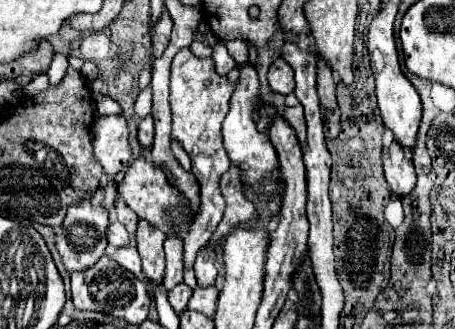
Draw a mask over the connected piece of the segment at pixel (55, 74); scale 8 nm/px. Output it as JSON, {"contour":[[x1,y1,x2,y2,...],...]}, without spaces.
{"contour":[[56,53,56,55,54,55,54,61,52,61,50,69,48,69,48,79,50,79,50,85,58,85,58,83,64,79,66,69,68,69,68,59,66,59,64,55]]}

